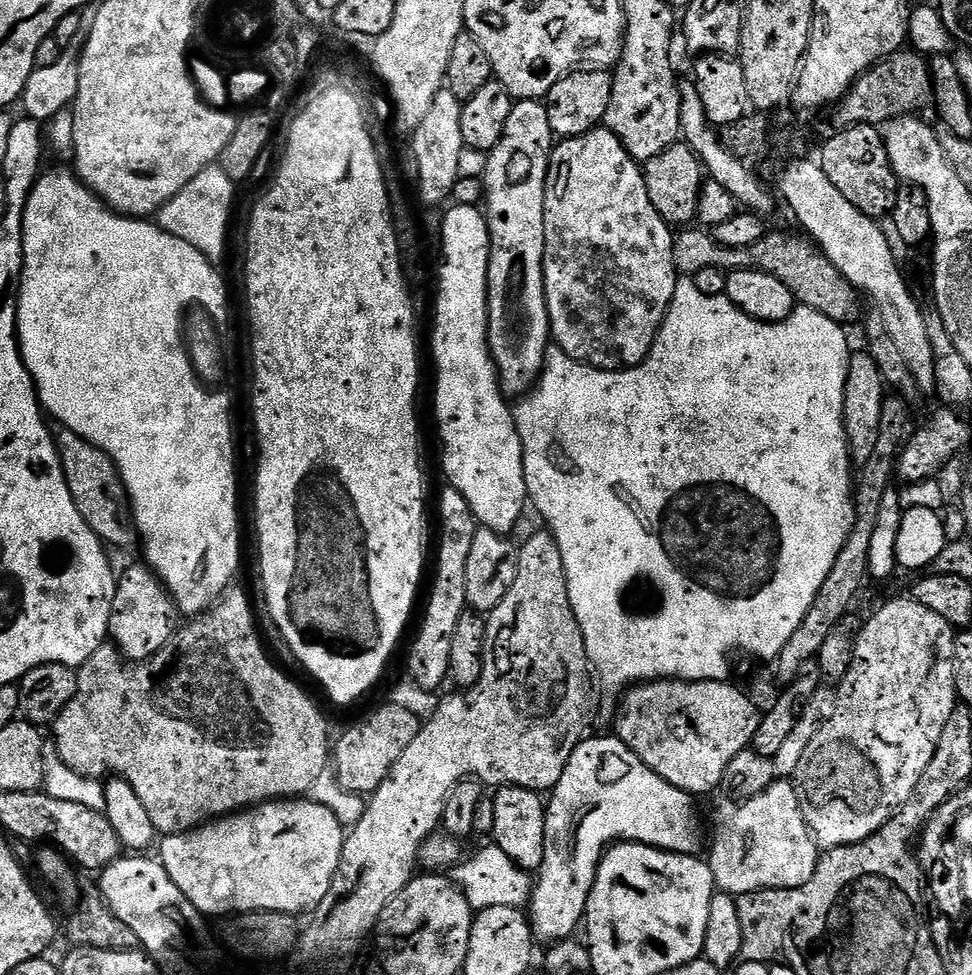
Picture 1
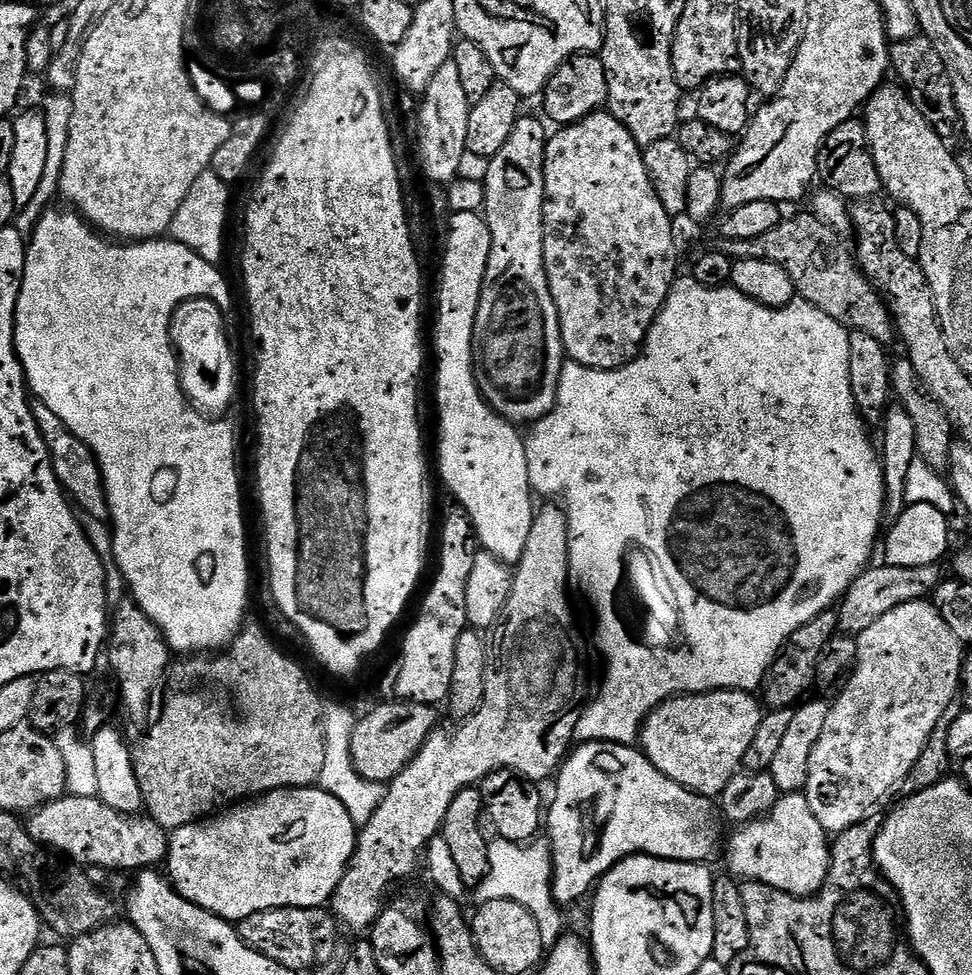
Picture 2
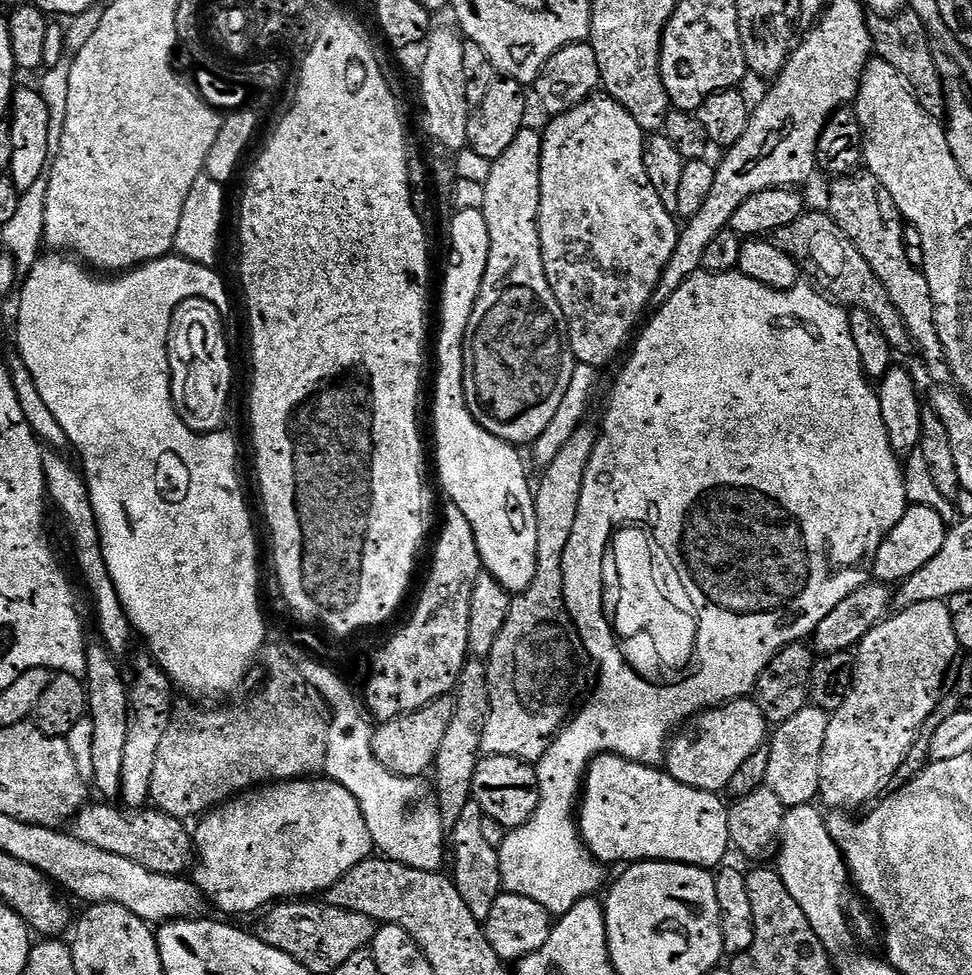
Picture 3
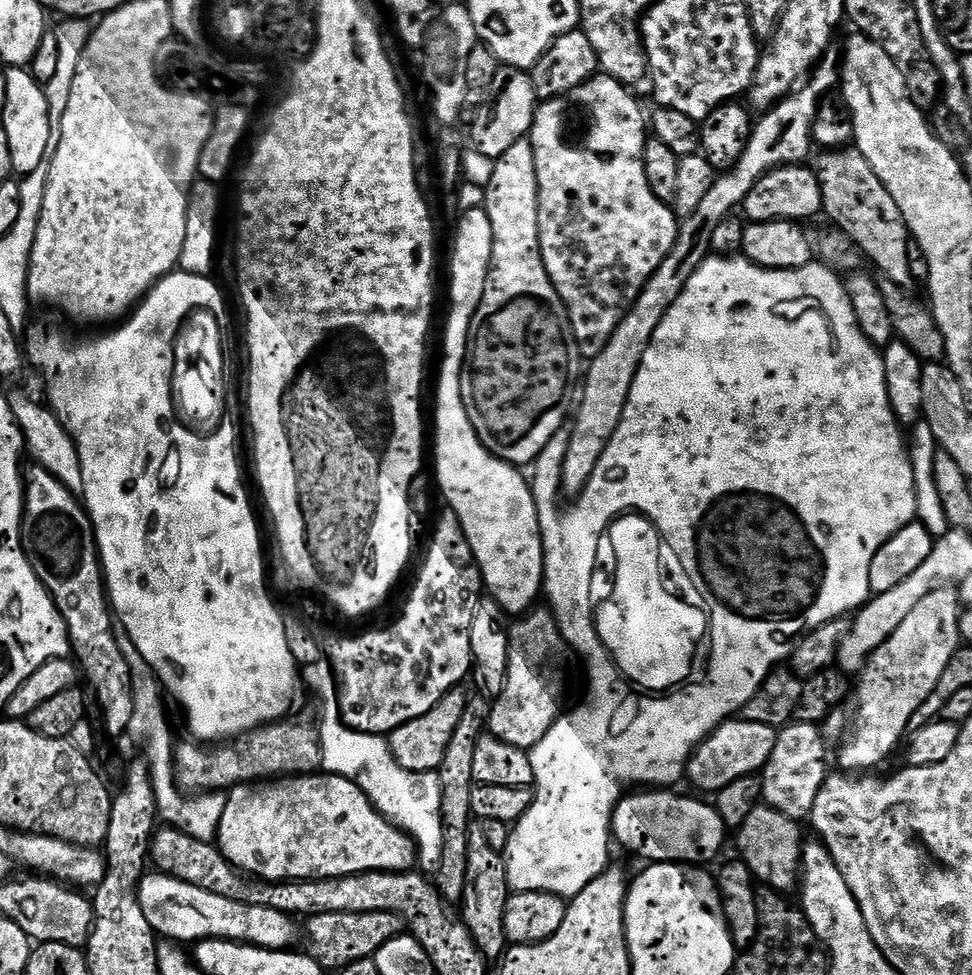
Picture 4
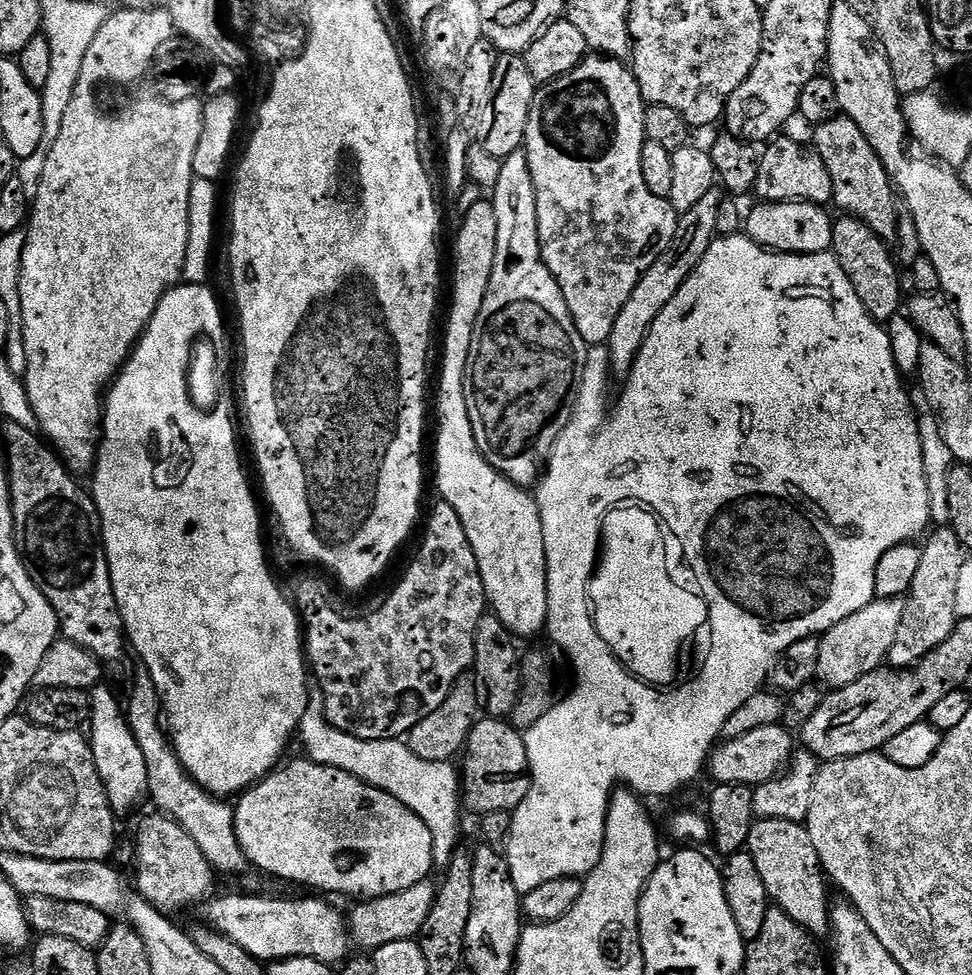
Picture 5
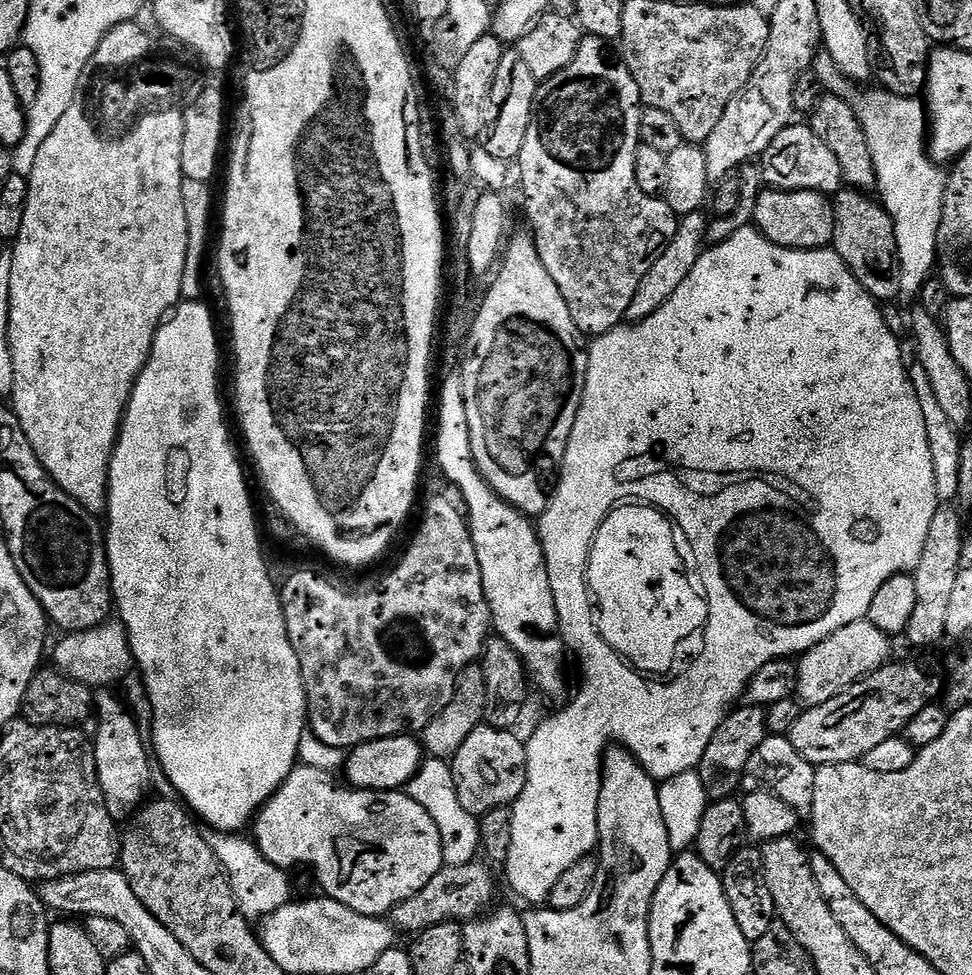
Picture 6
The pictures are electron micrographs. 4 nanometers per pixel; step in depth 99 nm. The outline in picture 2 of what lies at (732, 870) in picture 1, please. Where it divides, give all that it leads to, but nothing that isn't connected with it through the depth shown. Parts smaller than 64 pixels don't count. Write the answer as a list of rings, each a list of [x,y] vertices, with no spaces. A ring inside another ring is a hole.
[[[803,791],[781,795],[780,801],[758,820],[737,827],[732,841],[727,841],[728,868],[733,877],[761,880],[795,896],[814,896],[828,879],[830,836],[814,818]]]

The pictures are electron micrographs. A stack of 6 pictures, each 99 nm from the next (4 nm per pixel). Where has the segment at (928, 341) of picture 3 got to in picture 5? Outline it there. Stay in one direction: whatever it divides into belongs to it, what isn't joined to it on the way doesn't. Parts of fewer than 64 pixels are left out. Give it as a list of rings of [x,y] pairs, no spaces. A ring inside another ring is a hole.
[[[837,114],[833,120],[815,125],[813,132],[816,133],[811,143],[822,162],[826,162],[826,171],[830,174],[832,204],[840,207],[844,216],[853,216],[855,220],[870,226],[870,230],[874,230],[881,240],[895,241],[900,227],[900,216],[896,212],[898,196],[878,154],[870,142],[866,142],[866,134],[858,130],[858,122],[849,116]]]

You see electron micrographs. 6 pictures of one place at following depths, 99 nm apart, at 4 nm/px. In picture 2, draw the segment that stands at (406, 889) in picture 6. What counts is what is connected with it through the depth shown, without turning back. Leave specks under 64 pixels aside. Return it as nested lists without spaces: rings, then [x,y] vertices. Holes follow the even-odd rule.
[[[319,786],[279,788],[233,804],[207,820],[175,829],[168,837],[166,876],[182,898],[229,922],[239,922],[271,908],[323,908],[346,874],[357,835],[358,825],[334,794]]]

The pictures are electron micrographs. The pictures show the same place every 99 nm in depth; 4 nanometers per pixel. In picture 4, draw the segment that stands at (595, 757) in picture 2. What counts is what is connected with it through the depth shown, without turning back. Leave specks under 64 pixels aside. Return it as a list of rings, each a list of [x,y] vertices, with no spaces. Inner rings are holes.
[[[640,790],[637,796],[625,795],[616,805],[612,816],[615,843],[645,856],[648,862],[679,862],[685,866],[708,866],[724,848],[726,829],[718,810],[711,803],[695,800],[692,796],[679,796],[676,790]]]

